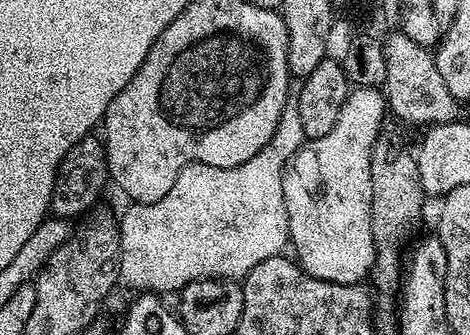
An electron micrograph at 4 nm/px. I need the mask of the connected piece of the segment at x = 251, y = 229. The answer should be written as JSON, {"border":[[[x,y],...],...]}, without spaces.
{"border":[[[289,101],[281,113],[281,121],[277,121],[277,129],[273,133],[273,137],[267,142],[265,149],[261,149],[261,153],[249,157],[249,161],[245,161],[236,167],[218,167],[217,165],[205,165],[204,163],[190,163],[188,167],[181,169],[177,181],[173,181],[173,189],[169,189],[169,193],[165,193],[165,197],[161,197],[161,201],[131,203],[128,206],[128,211],[121,215],[121,218],[118,220],[119,278],[122,286],[132,287],[132,292],[135,293],[164,293],[163,291],[178,293],[183,290],[185,285],[189,285],[193,281],[201,281],[202,279],[242,281],[249,273],[249,269],[253,269],[253,265],[261,265],[261,261],[265,261],[269,257],[284,254],[285,248],[289,243],[289,217],[287,216],[285,197],[283,196],[283,174],[287,168],[287,163],[299,152],[299,148],[303,146],[304,142],[298,102]]]}

